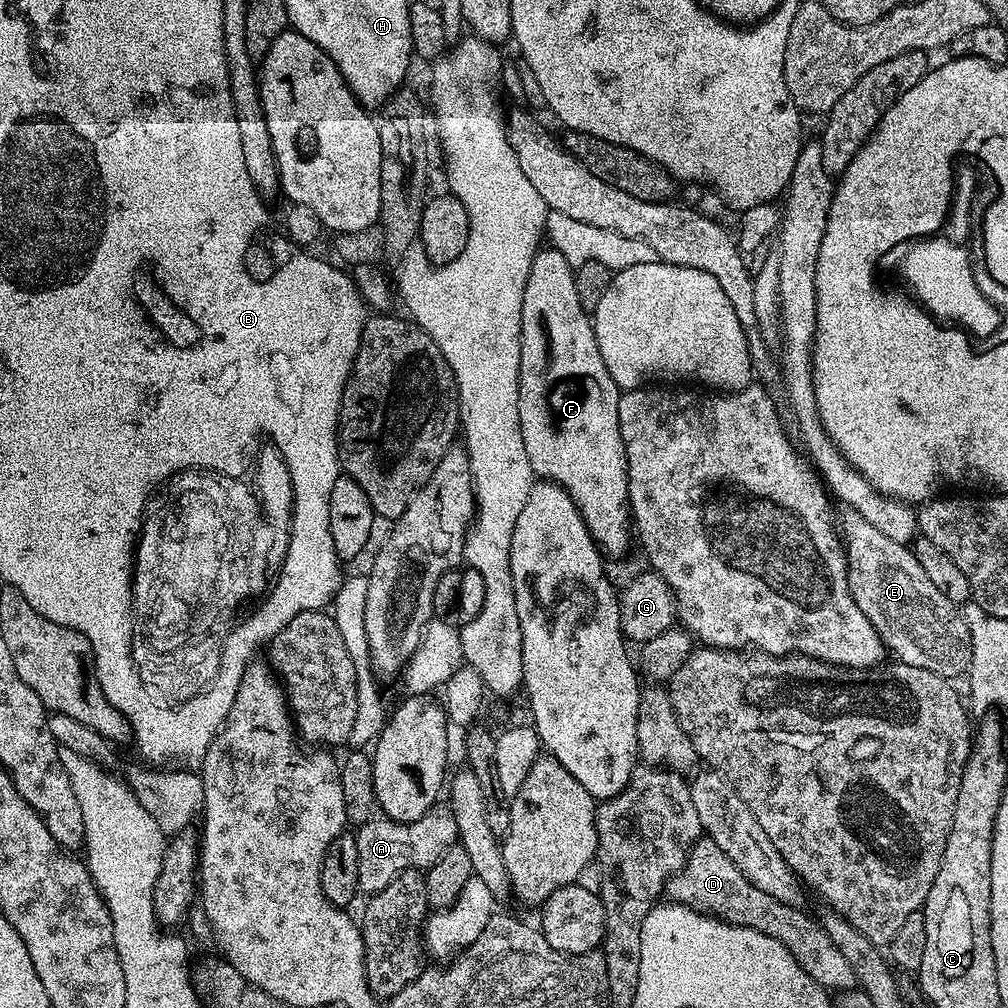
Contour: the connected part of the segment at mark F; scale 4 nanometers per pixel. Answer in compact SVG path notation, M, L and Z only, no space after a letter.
M541 247L530 266L530 278L526 278L526 290L522 294L518 402L522 442L526 442L526 454L533 473L563 486L574 506L578 506L596 547L609 557L622 555L628 543L634 540L634 525L628 507L628 463L618 426L621 391L614 378L610 378L610 370L606 370L602 354L598 354L589 309L578 302L572 264L566 262L556 248Z

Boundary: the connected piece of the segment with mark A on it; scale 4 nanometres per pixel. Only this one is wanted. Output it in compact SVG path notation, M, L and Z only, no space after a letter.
M433 806L425 816L409 824L387 818L373 818L355 829L358 842L359 891L364 894L381 892L399 872L427 870L447 848L457 843L456 820L451 807Z

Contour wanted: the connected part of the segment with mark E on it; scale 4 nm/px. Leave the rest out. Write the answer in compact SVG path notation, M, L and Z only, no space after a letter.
M847 506L841 507L838 512L838 531L844 546L844 554L848 557L848 588L852 592L854 602L866 618L874 626L874 630L884 640L889 653L892 652L901 664L918 666L922 670L930 670L939 676L949 678L963 677L971 662L971 634L963 611L930 582L930 578L918 566L918 558L912 553L911 547L906 544L893 542L880 533L862 514L858 514Z

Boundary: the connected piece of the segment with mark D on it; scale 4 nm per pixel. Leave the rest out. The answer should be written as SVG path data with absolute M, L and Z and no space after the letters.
M701 838L692 845L688 861L668 880L666 896L671 903L684 904L687 908L696 908L700 912L709 913L728 924L737 924L758 930L770 938L780 940L794 954L798 966L814 978L822 987L829 990L843 990L857 987L854 970L850 970L850 962L846 962L842 950L832 944L830 934L826 934L823 925L815 915L807 916L804 908L795 908L783 904L778 898L772 898L763 890L758 890L744 877L743 873L714 846L714 842Z

